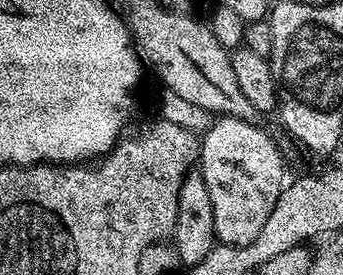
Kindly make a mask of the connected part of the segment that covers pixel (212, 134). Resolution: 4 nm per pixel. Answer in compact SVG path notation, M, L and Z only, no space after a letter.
M218 116L200 134L199 172L211 195L211 211L215 211L215 233L223 245L246 245L259 235L263 223L282 189L287 184L285 157L273 137L253 121L238 117Z

